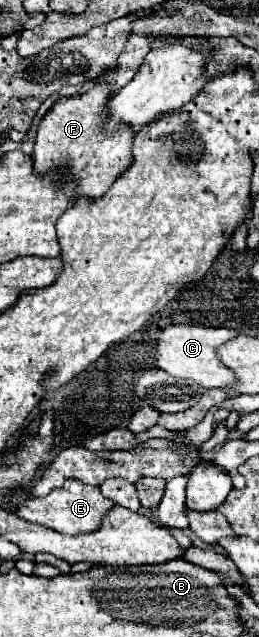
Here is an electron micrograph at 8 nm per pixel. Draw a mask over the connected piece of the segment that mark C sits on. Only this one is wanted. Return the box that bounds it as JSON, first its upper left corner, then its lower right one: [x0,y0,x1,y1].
[157,324,237,388]

